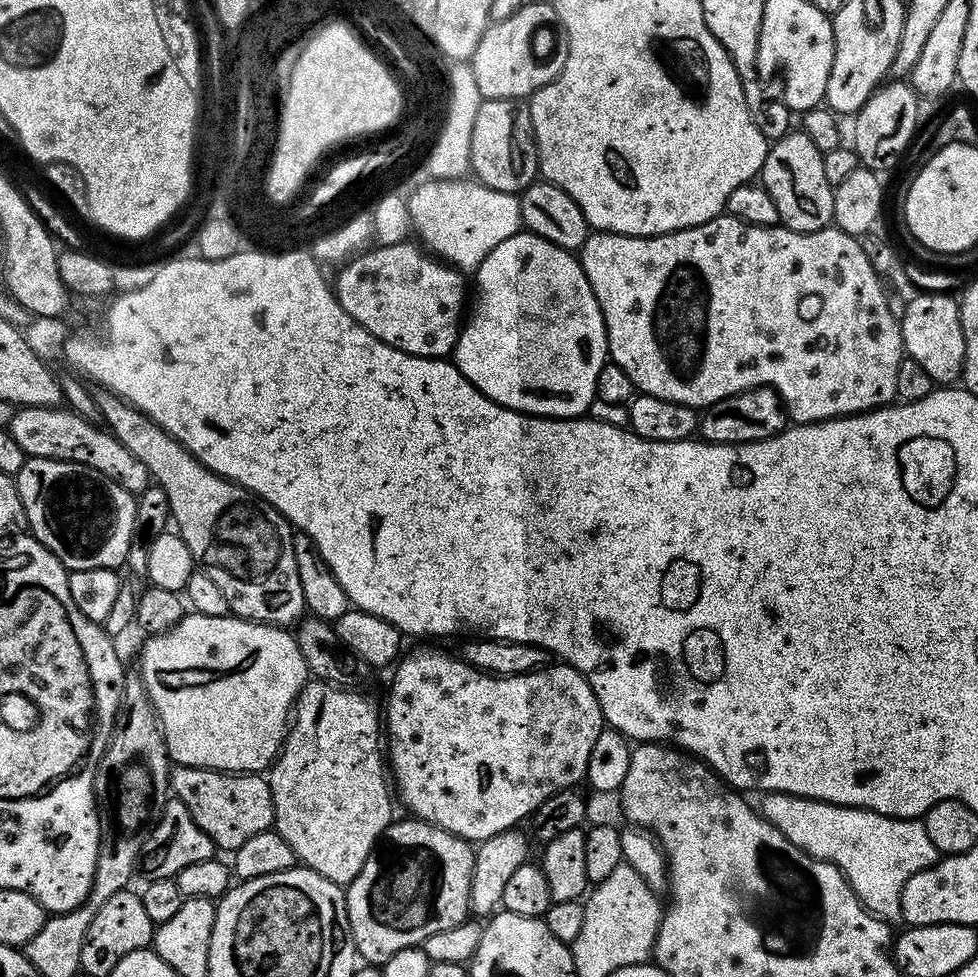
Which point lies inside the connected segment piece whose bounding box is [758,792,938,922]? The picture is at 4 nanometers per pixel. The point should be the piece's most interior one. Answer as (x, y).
(877, 854)

